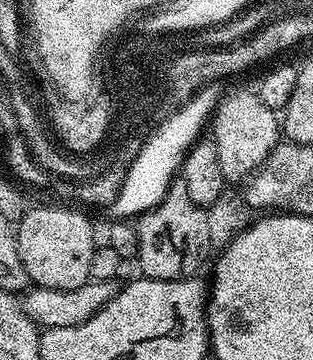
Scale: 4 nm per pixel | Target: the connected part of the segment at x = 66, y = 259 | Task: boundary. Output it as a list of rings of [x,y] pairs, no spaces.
[[[45,204],[39,210],[29,209],[17,223],[16,237],[24,272],[34,286],[49,290],[71,290],[91,281],[92,256],[96,249],[94,226],[78,208]]]

